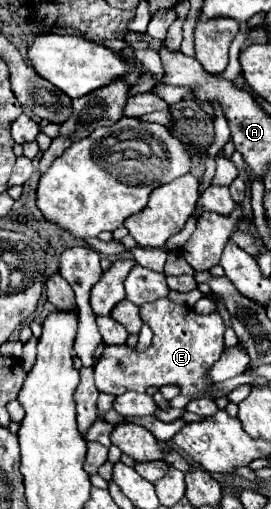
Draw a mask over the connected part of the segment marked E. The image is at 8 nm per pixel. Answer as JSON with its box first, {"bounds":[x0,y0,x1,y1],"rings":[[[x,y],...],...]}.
{"bounds":[94,298,224,396],"rings":[[[160,298],[156,302],[150,302],[150,304],[144,304],[140,306],[140,318],[142,322],[146,322],[152,332],[154,332],[154,340],[152,340],[152,346],[146,350],[146,352],[138,352],[136,348],[126,348],[124,344],[122,346],[106,346],[104,348],[104,354],[100,358],[100,362],[94,366],[94,378],[96,378],[96,388],[100,392],[106,392],[106,394],[114,394],[114,396],[120,396],[128,390],[134,390],[134,392],[146,392],[148,386],[164,386],[164,384],[172,384],[176,382],[180,388],[182,388],[182,394],[184,396],[192,396],[196,392],[206,392],[206,388],[210,386],[206,382],[208,378],[208,370],[212,368],[212,364],[220,358],[220,354],[224,352],[224,322],[220,318],[218,312],[212,312],[212,314],[198,314],[194,312],[192,308],[188,306],[182,306],[182,304],[174,304],[172,300],[168,298]]]}

